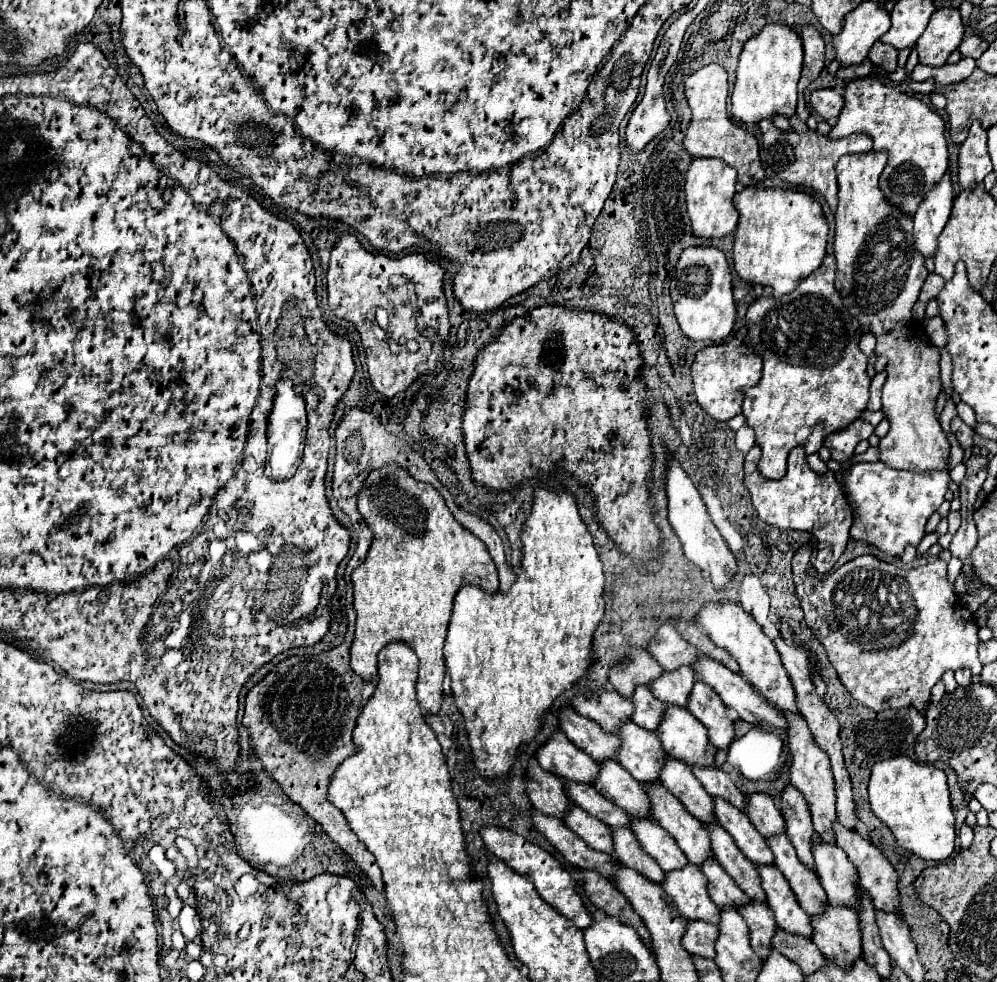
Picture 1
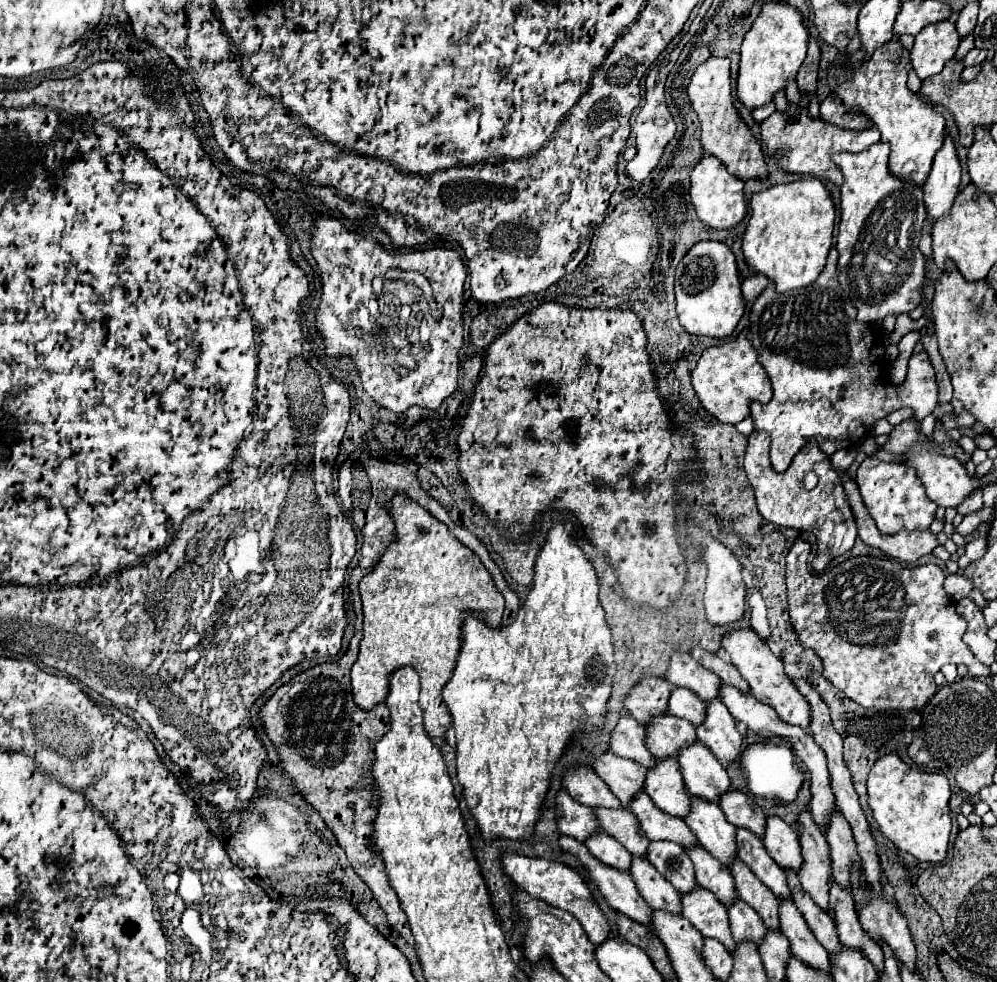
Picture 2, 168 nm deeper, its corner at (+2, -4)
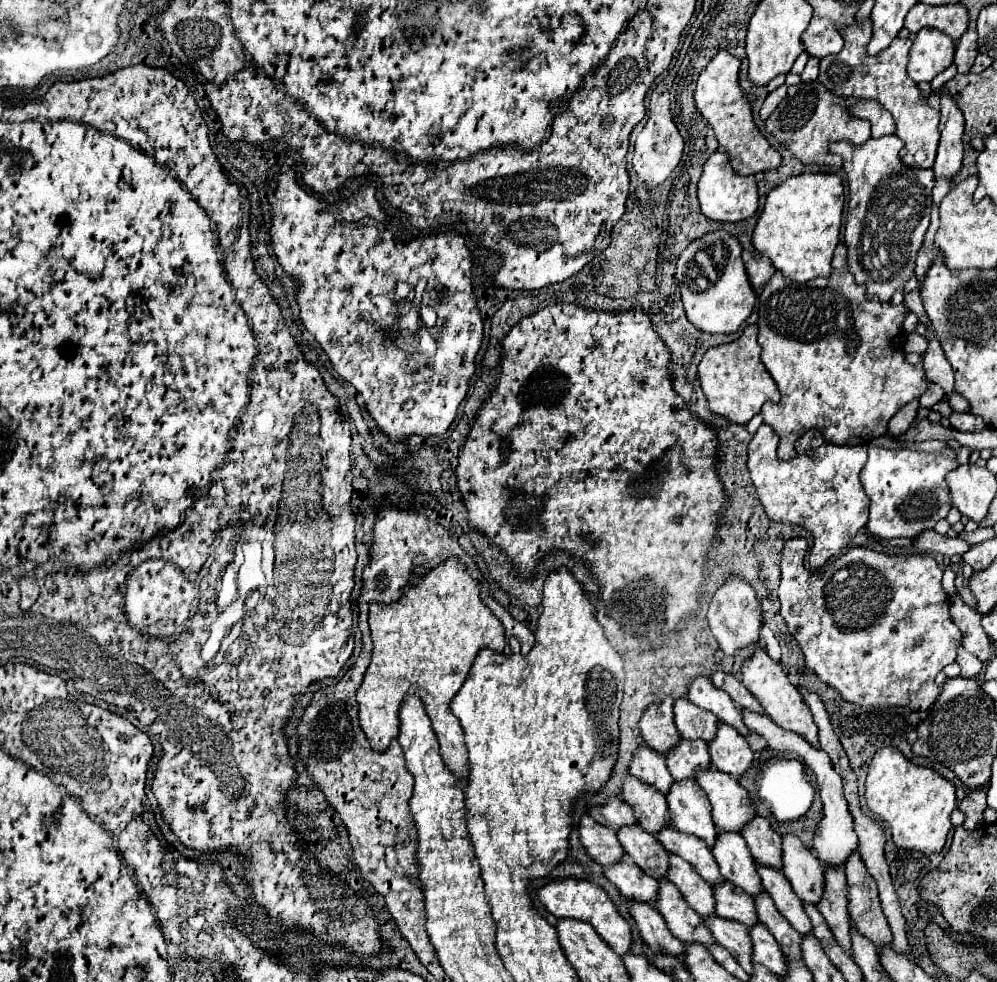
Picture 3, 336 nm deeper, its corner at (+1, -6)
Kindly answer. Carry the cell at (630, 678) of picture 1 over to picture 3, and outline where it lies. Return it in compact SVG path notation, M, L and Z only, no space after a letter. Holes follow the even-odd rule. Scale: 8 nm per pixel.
M665 698L663 702L649 706L639 722L639 728L645 744L667 756L679 742L679 732L673 722L673 698Z

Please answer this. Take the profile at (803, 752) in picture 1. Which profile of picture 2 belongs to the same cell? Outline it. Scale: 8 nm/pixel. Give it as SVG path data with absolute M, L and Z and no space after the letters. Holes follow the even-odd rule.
M834 810L828 816L824 836L826 836L826 842L830 846L832 876L844 888L850 888L850 864L858 864L858 852L856 852L852 828L840 810Z

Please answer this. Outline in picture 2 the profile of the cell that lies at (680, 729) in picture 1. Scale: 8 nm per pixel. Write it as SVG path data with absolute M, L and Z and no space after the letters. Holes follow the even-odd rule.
M684 744L676 756L686 790L692 796L706 796L718 802L718 796L730 788L726 768L712 756L710 748L700 744Z

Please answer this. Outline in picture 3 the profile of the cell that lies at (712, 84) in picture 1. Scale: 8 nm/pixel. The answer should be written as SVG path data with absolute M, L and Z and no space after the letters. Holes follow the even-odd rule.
M727 50L717 52L697 80L695 102L697 102L701 116L715 130L719 144L725 148L725 152L729 152L731 166L735 172L739 174L767 172L779 166L781 154L769 144L769 140L759 132L759 128L753 122L749 100L743 94L741 84L739 84L739 66L741 66L741 60L727 54Z

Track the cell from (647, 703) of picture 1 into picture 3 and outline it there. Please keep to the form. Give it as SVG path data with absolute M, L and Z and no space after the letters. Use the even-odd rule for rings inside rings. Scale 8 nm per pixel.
M685 738L679 740L679 746L667 754L667 766L675 780L687 780L697 776L699 768L711 766L709 750L705 742L687 742Z

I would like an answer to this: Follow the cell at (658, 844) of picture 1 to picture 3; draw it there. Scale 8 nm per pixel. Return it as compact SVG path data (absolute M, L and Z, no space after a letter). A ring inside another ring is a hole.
M671 854L671 870L667 872L667 878L681 890L687 904L701 918L715 916L715 898L711 886L707 886L707 882L703 882L703 878L699 878L699 874L695 874L695 870L683 862L683 858Z

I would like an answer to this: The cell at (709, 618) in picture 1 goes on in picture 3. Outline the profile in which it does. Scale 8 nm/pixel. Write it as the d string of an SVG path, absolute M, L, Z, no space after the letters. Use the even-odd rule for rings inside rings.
M757 650L755 656L751 660L747 660L747 670L743 670L741 678L743 678L743 684L747 686L747 690L751 690L751 694L761 702L761 706L765 708L765 714L777 726L781 726L783 730L791 730L795 734L801 734L813 748L819 746L817 726L811 718L811 712L809 712L803 696L799 694L799 690L795 686L791 686L789 678L781 670L781 664L773 662L765 650Z

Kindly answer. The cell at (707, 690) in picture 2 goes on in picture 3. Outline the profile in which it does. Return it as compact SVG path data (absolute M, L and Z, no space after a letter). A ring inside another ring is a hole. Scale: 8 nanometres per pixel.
M695 678L695 682L691 682L691 686L689 686L687 698L695 706L713 712L721 722L733 726L741 736L749 734L749 728L743 724L741 710L731 702L731 698L723 690L711 686L711 680Z

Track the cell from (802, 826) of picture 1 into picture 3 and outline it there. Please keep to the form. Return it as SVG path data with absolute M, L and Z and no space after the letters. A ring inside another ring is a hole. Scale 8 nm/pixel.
M825 868L825 894L819 902L819 912L827 920L835 940L851 956L851 916L847 908L847 876L843 868Z

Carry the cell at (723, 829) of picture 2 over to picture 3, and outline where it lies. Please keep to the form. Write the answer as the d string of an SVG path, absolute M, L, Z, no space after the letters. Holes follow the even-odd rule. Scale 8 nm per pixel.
M719 832L717 842L711 852L713 852L725 880L743 888L749 896L763 892L763 884L757 874L755 862L751 858L747 842L741 834Z

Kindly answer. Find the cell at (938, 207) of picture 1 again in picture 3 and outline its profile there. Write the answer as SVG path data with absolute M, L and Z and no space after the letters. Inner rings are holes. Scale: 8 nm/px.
M949 94L941 96L939 110L941 110L941 122L939 122L941 142L933 172L935 178L943 176L951 180L959 172L963 160L963 114Z

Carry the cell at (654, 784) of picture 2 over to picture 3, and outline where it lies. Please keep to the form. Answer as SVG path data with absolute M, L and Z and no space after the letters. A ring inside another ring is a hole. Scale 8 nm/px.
M695 780L673 782L667 804L675 830L701 838L707 848L715 844L717 828L711 822L711 804Z

